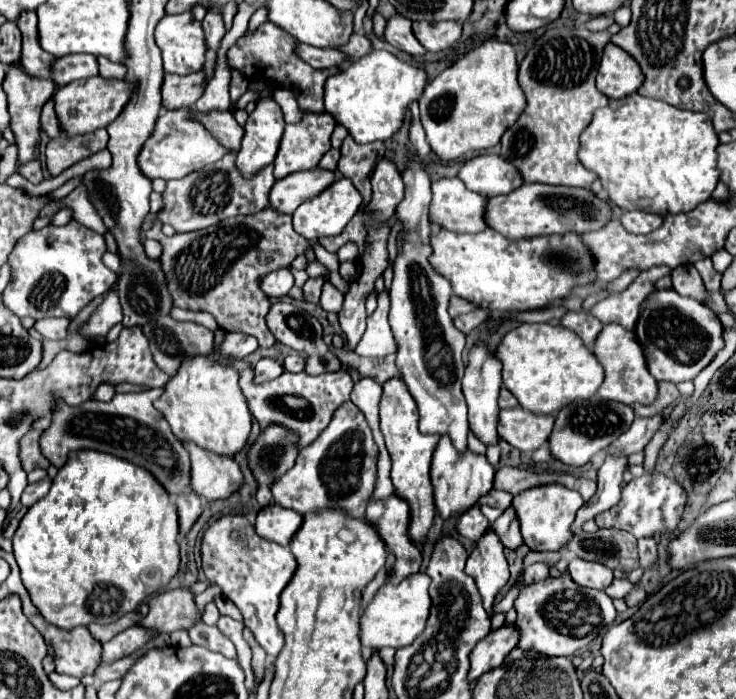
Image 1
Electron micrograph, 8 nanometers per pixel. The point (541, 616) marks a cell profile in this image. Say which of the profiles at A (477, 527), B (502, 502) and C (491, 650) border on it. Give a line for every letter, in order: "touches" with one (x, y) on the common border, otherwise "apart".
A: apart
B: apart
C: touches (519, 634)

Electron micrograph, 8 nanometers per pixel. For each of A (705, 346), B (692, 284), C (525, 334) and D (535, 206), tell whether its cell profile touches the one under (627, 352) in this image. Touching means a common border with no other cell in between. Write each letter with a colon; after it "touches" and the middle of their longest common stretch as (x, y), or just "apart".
A: touches (644, 356)
B: apart
C: touches (602, 369)
D: apart

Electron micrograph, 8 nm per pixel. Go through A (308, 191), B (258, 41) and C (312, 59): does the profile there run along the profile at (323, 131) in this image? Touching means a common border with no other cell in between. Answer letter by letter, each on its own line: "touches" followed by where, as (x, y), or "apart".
A: touches (296, 171)
B: touches (315, 113)
C: apart

